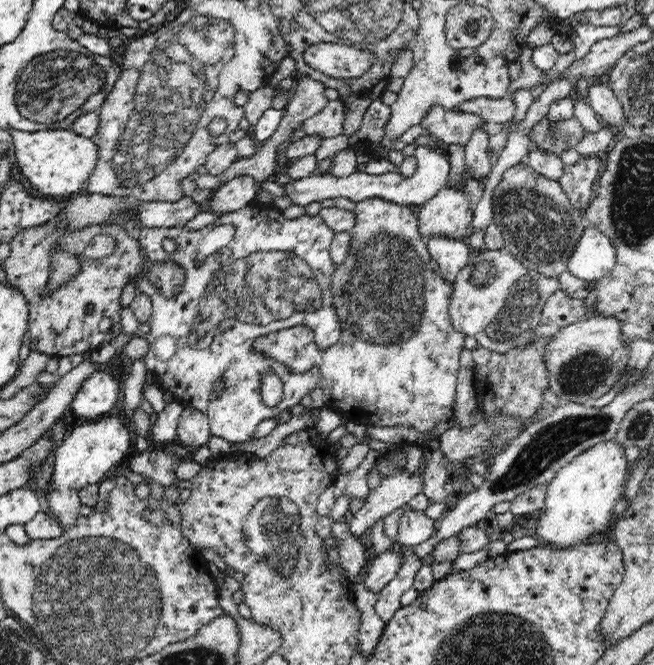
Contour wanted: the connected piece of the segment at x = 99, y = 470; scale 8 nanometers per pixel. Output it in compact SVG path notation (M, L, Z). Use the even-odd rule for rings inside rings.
M108 414L104 418L88 420L74 427L61 442L61 446L56 448L53 480L42 501L42 510L52 513L64 530L75 525L77 518L86 511L80 501L80 490L95 483L100 484L133 452L130 433L120 416Z

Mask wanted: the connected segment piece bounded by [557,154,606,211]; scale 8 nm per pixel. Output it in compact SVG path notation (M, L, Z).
M581 156L574 165L564 164L563 173L557 181L576 210L584 211L590 206L596 182L603 171L605 156Z

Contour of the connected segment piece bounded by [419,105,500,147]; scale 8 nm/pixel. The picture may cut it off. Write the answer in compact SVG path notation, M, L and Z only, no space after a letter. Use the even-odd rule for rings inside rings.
M432 105L423 114L419 125L427 130L428 134L434 134L445 144L460 143L462 147L465 146L476 127L486 129L488 136L492 136L500 128L486 122L476 114L453 109L446 110L440 105Z

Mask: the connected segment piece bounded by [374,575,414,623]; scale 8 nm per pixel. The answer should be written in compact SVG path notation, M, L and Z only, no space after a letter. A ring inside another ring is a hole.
M395 576L382 590L377 592L374 605L378 616L387 623L389 618L402 606L402 594L412 588L414 576Z

